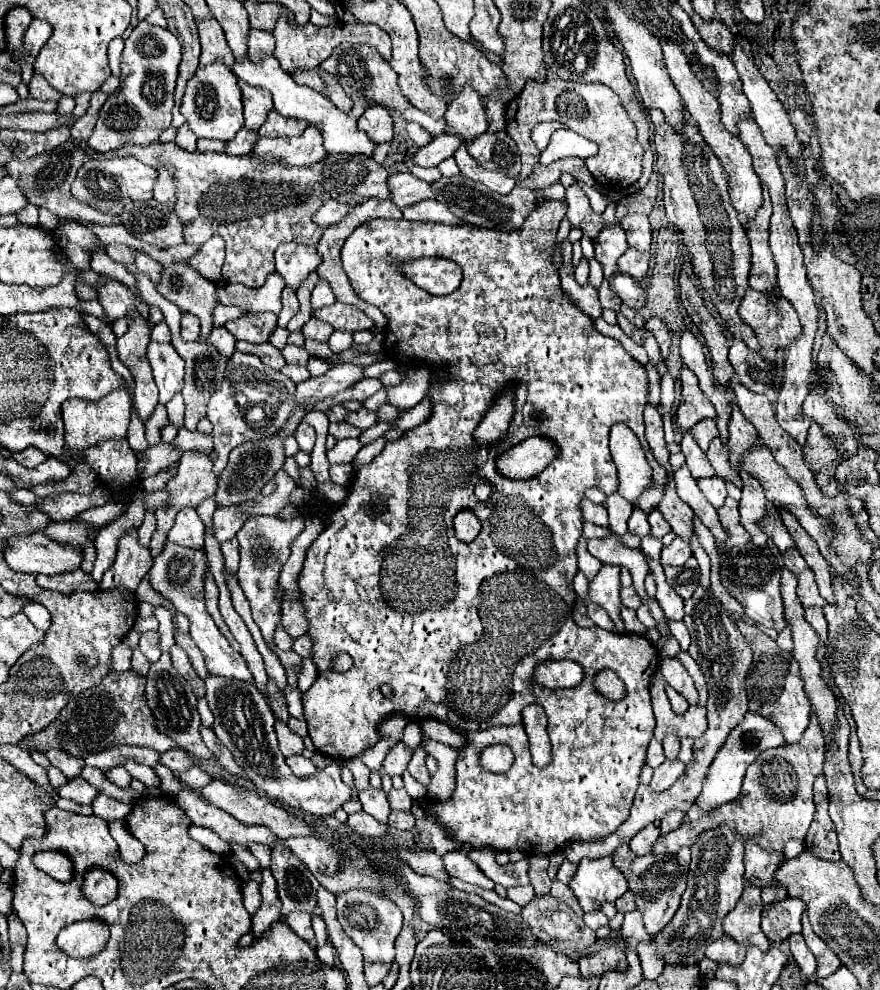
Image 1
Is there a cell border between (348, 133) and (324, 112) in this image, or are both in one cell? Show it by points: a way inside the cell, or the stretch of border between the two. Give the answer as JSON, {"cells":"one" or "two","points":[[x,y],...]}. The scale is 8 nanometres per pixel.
{"cells":"one","points":[[336,123]]}

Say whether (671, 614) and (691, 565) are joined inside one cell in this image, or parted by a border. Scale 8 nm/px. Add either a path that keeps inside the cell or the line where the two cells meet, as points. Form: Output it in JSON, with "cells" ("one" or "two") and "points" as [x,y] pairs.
{"cells":"two","points":[[664,567],[665,577],[668,581],[668,584],[685,601]]}

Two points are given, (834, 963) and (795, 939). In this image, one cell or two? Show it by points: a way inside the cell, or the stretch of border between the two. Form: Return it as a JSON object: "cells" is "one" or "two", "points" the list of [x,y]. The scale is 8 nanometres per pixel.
{"cells":"two","points":[[801,933],[806,941],[806,946],[815,956],[817,962],[816,977]]}

